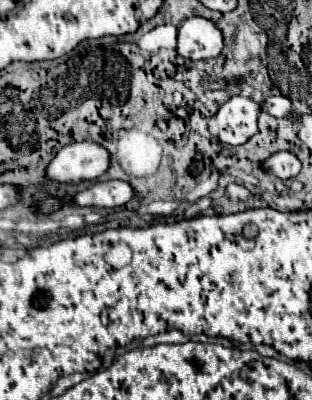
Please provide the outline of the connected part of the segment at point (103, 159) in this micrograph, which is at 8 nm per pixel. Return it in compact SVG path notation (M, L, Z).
M76 142L64 146L48 166L46 174L58 182L84 182L102 176L110 166L110 154L96 142Z

